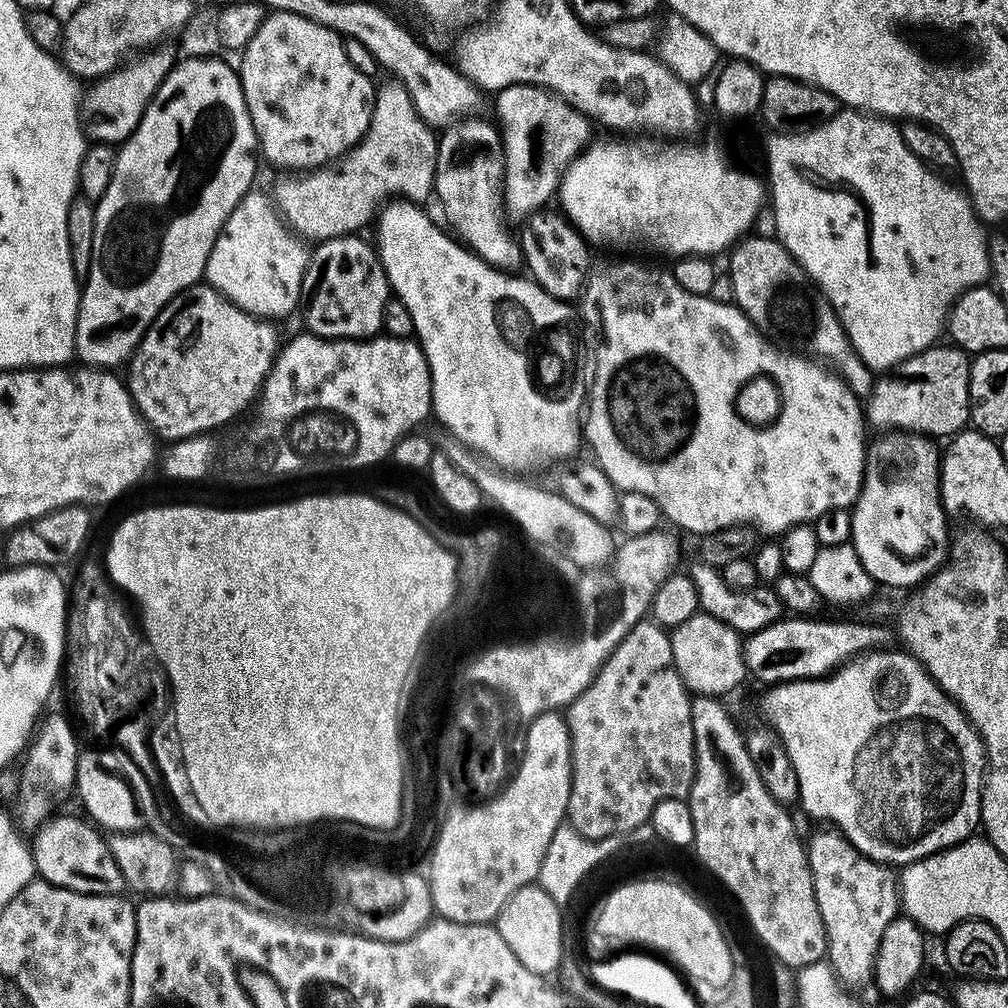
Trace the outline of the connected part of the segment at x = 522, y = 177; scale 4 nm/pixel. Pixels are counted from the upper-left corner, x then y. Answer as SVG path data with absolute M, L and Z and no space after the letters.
M515 84L504 87L495 95L496 120L503 142L504 178L503 178L503 211L509 221L523 222L545 207L548 199L557 195L560 179L569 164L588 147L592 134L589 117L584 116L577 108L570 106L559 96L549 92L540 85Z

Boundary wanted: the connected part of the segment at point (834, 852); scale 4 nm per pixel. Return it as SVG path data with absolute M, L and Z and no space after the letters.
M813 831L806 841L814 898L826 930L826 964L845 989L869 987L878 942L882 942L886 926L890 926L902 908L900 881L889 865L862 854L844 837L843 832L827 831Z

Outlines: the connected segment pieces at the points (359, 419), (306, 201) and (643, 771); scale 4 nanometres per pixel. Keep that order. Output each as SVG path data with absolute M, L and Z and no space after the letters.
M381 334L367 340L326 340L322 336L303 335L294 337L289 344L287 341L280 351L276 353L276 360L272 363L272 368L264 380L256 402L259 419L263 423L276 424L276 422L284 422L286 424L297 417L303 416L305 413L331 413L335 417L343 418L351 425L355 439L360 442L360 456L357 456L357 461L372 461L376 460L376 457L383 456L384 452L388 451L389 445L393 443L392 440L397 442L401 436L409 435L415 429L412 428L415 424L420 424L424 419L429 419L432 416L432 375L428 369L424 352L420 349L420 345L415 339L403 340L397 336Z
M398 82L391 83L379 85L370 126L363 138L349 152L345 152L339 160L325 164L322 168L314 168L299 174L281 175L284 177L277 182L276 189L270 192L276 211L280 213L284 223L305 241L319 242L335 236L359 233L363 224L373 223L382 202L389 198L424 202L427 196L433 195L437 133L412 109L412 100L405 88Z
M655 622L633 626L596 671L590 686L566 709L572 739L572 785L566 820L575 832L588 840L623 836L649 823L658 802L687 797L696 777L691 705L690 693L674 666L671 635Z

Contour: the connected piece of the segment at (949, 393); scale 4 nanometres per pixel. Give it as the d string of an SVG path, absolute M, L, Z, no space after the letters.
M933 346L883 373L866 397L866 420L876 430L919 432L929 438L951 438L969 423L969 353L961 348Z

